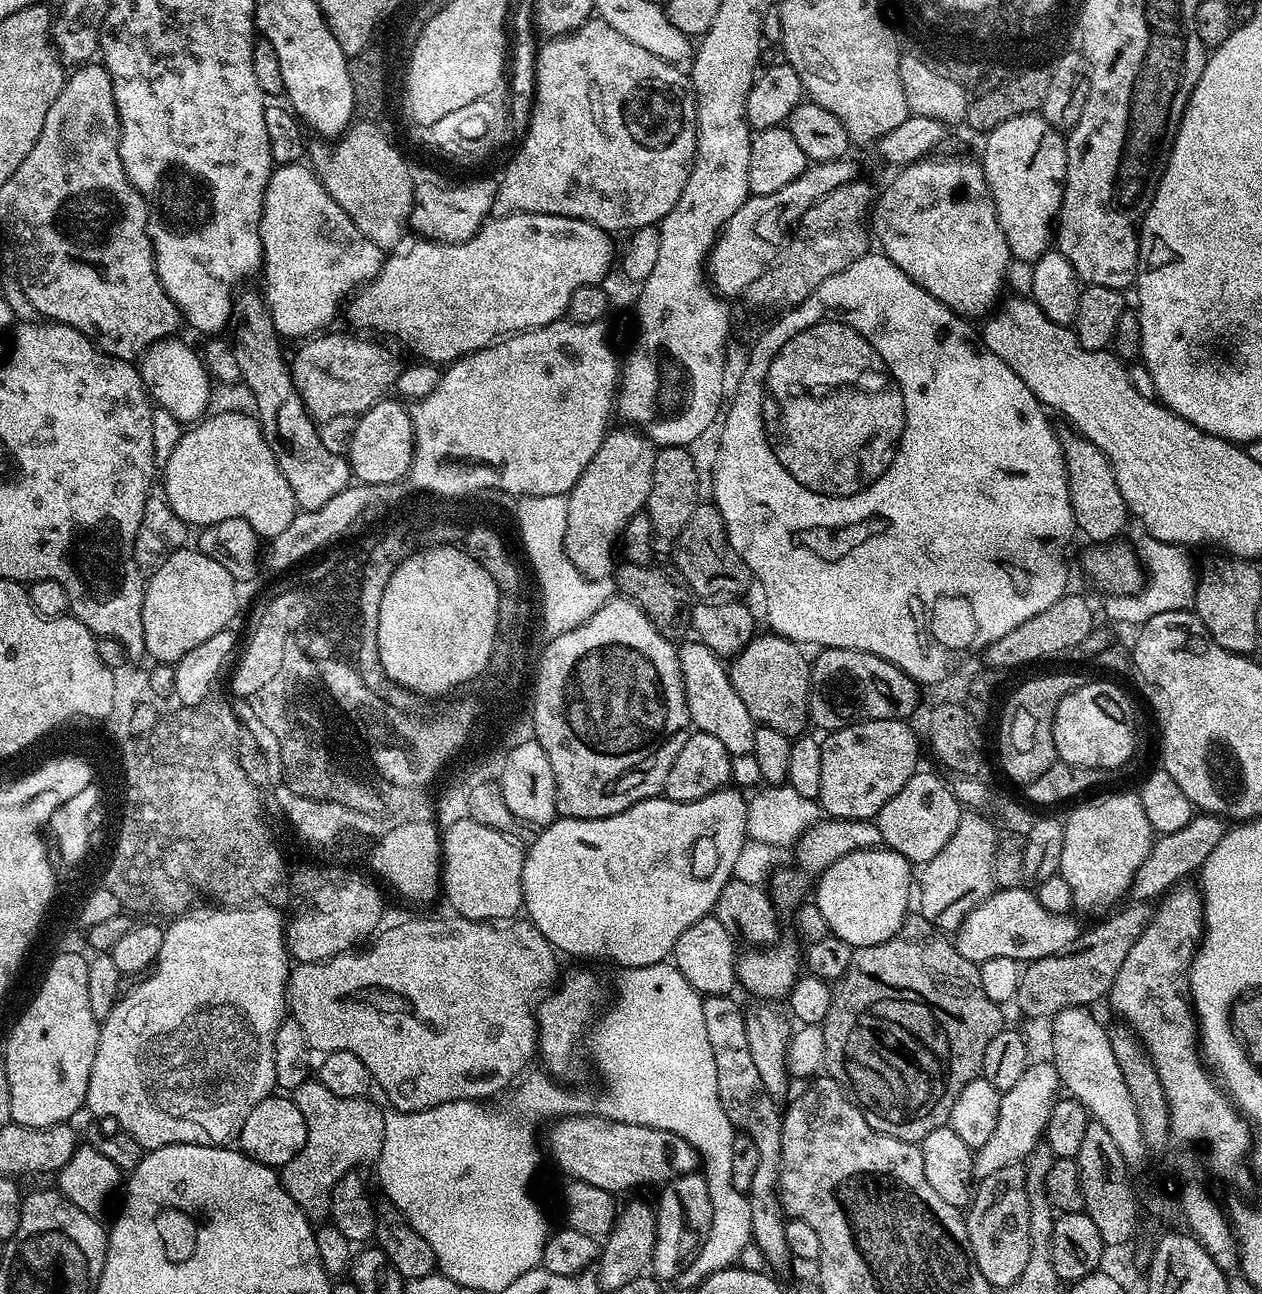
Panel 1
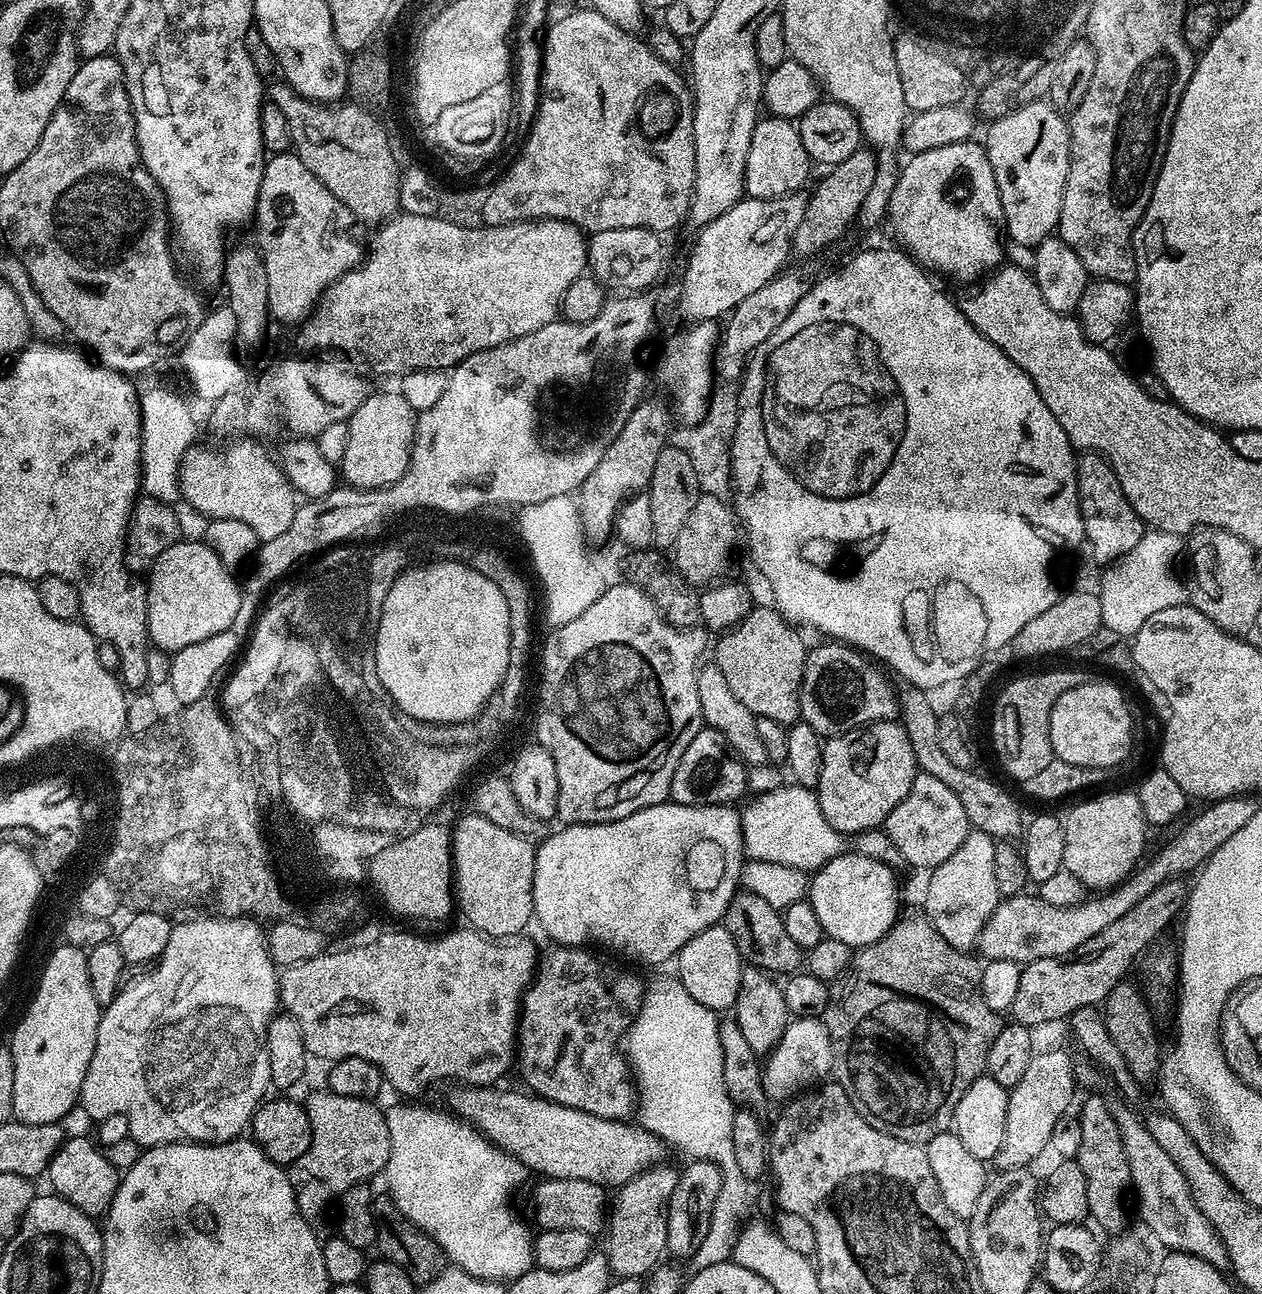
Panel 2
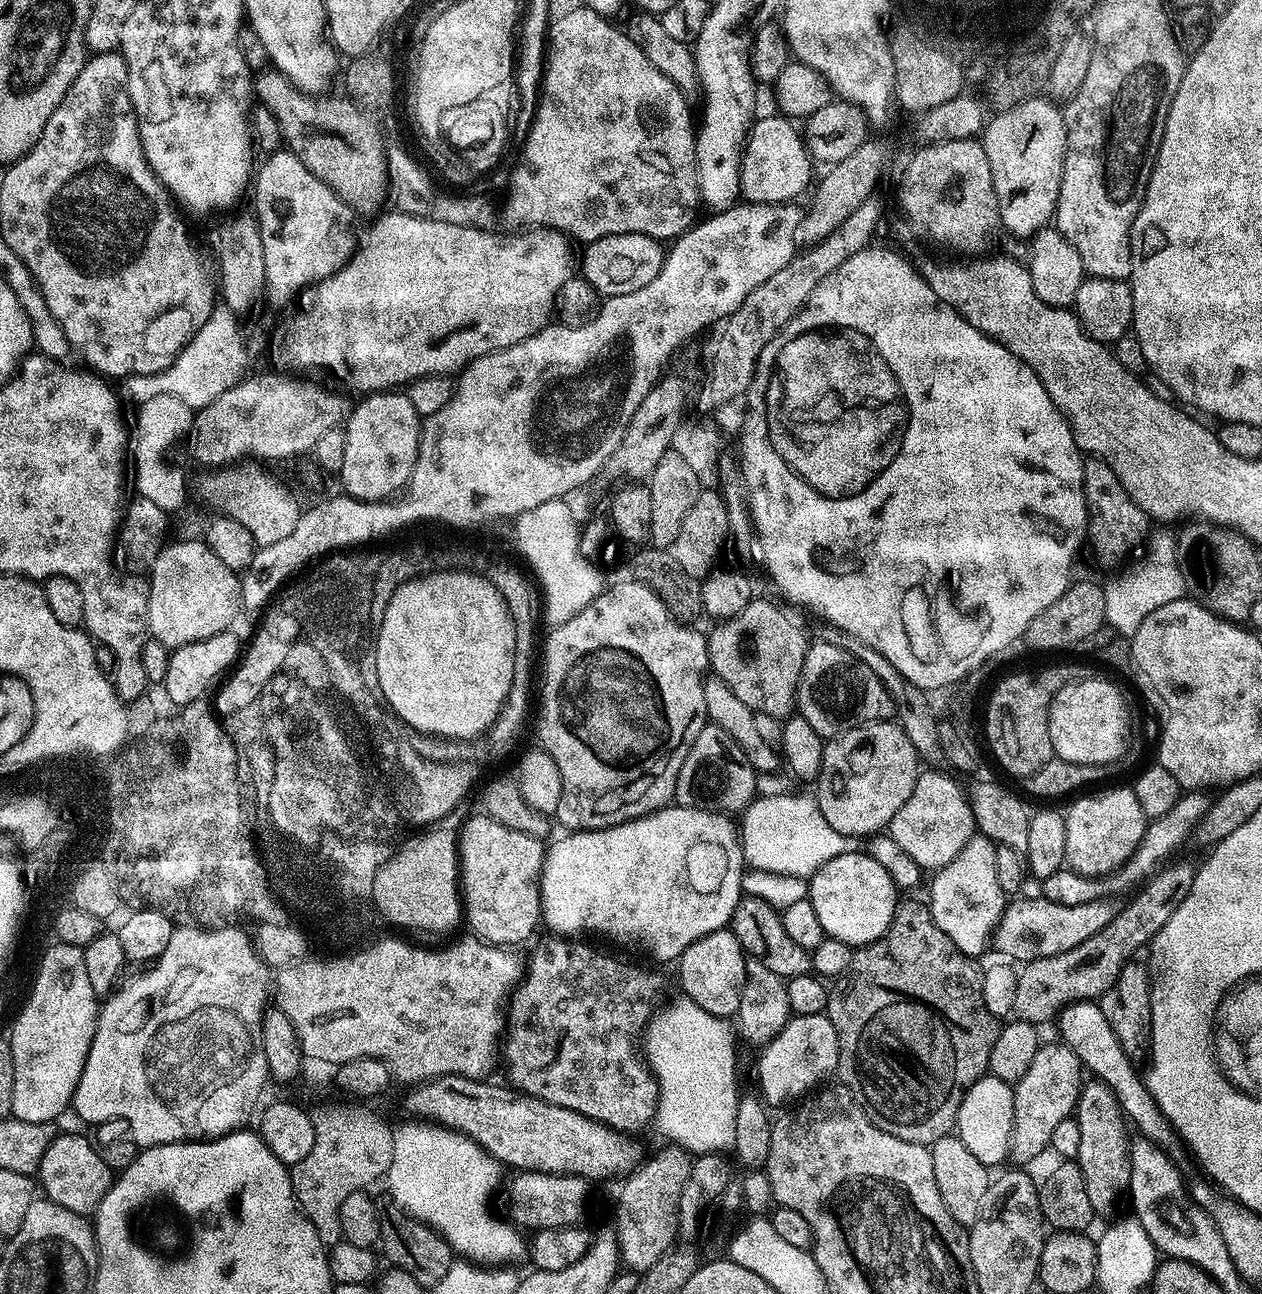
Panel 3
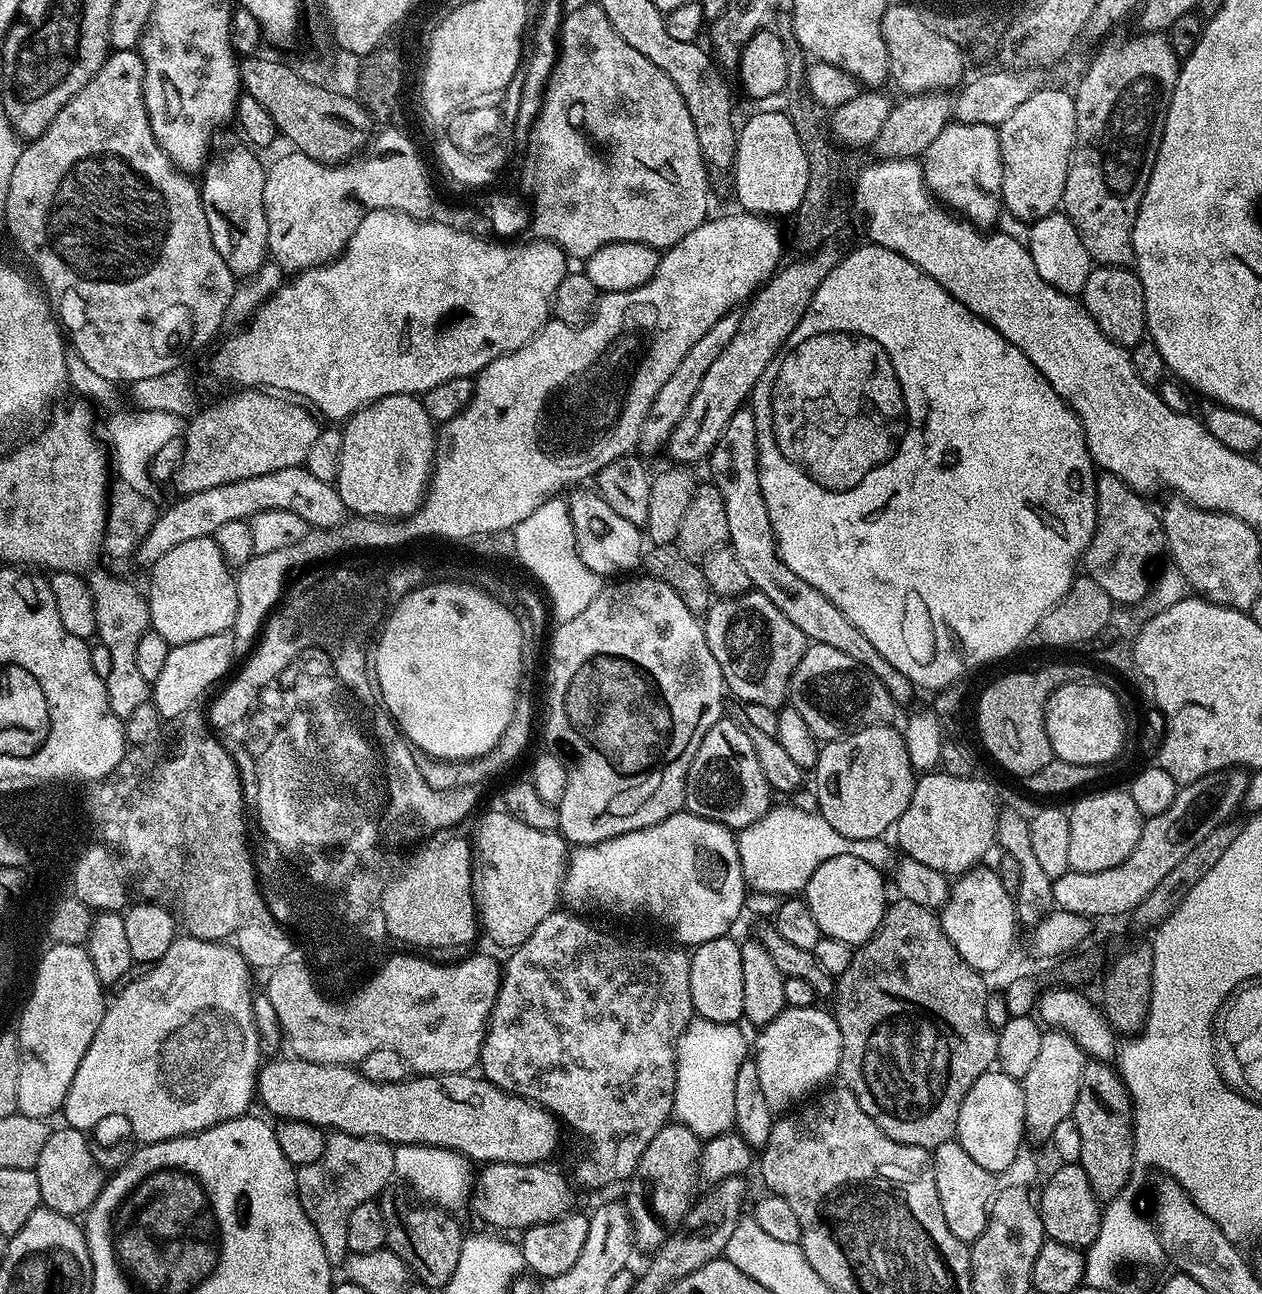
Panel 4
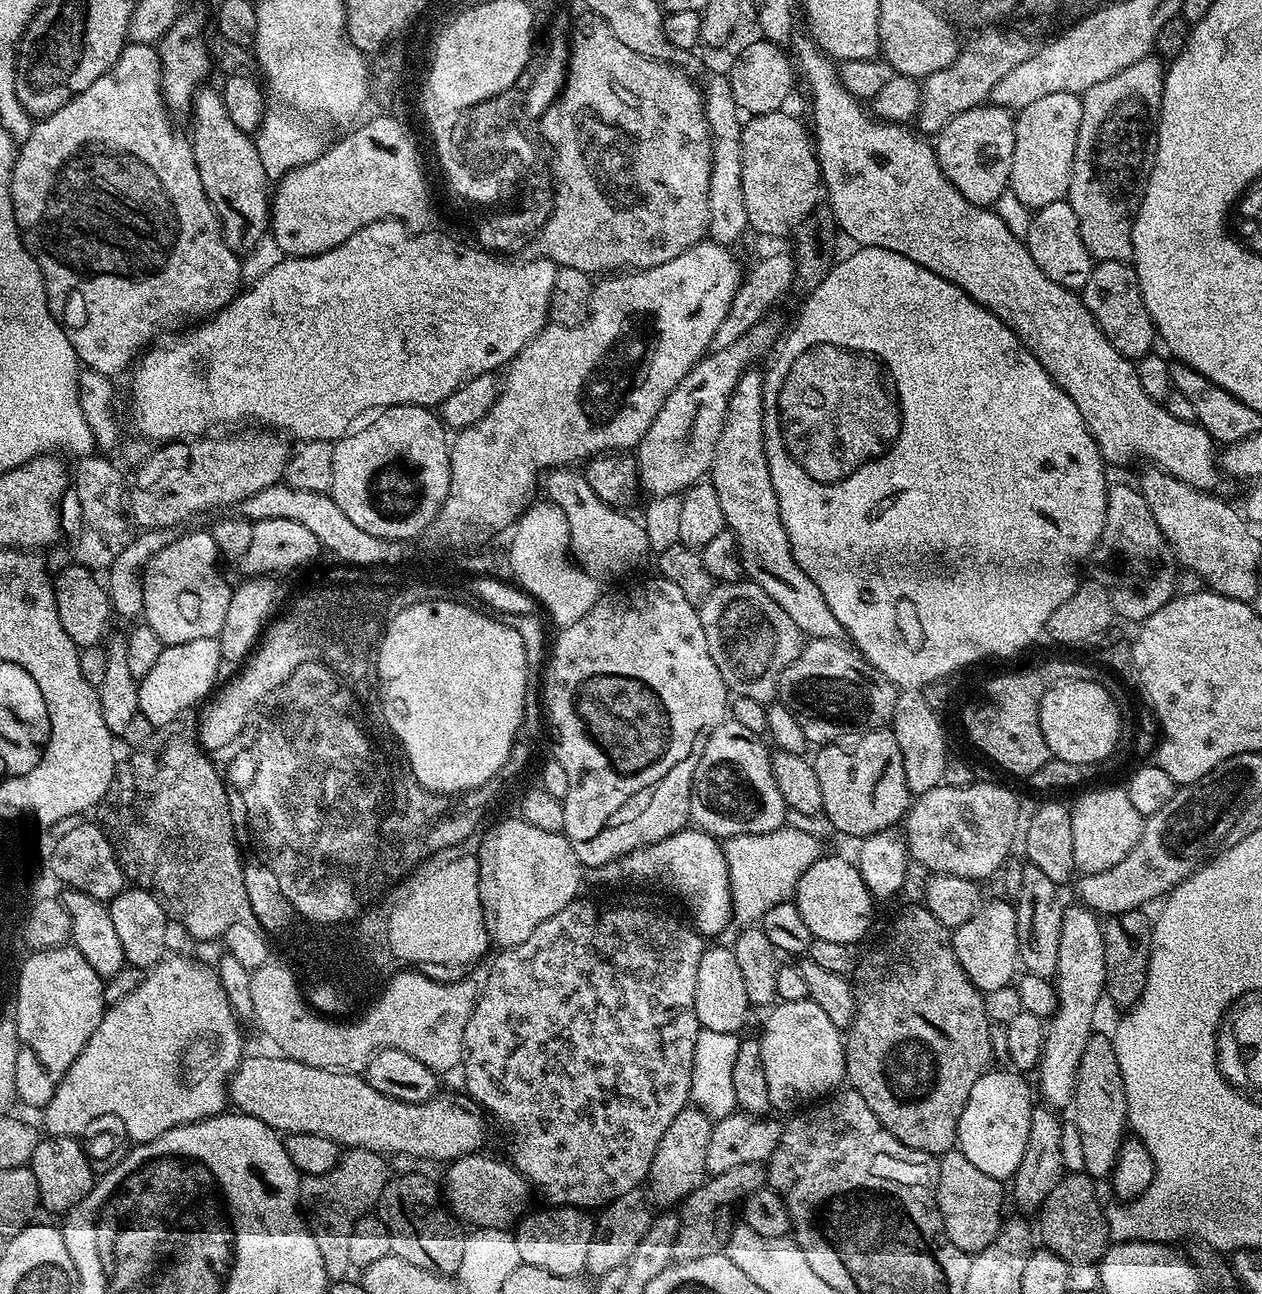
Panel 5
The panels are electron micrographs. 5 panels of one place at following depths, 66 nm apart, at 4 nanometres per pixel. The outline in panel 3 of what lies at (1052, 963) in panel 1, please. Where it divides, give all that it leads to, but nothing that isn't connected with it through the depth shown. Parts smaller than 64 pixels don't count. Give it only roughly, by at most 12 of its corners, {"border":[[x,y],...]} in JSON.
{"border":[[1197,865],[1161,868],[1094,938],[1027,961],[1012,1016],[1095,1001],[1156,937]]}

